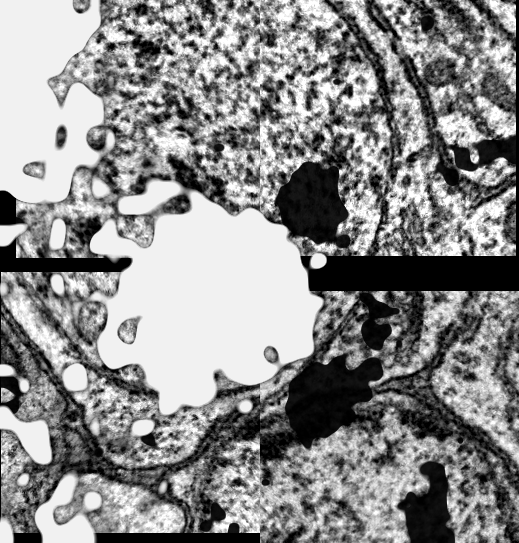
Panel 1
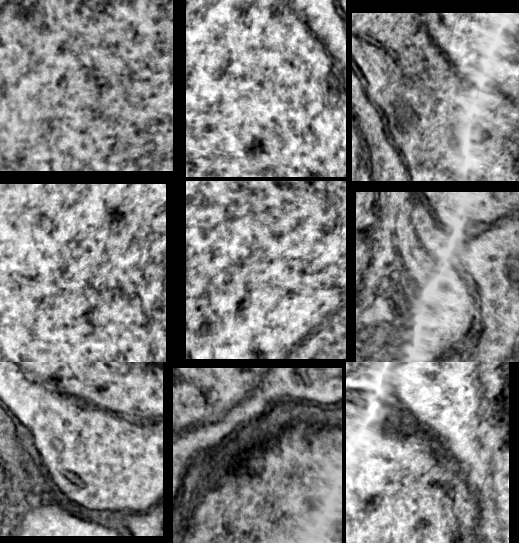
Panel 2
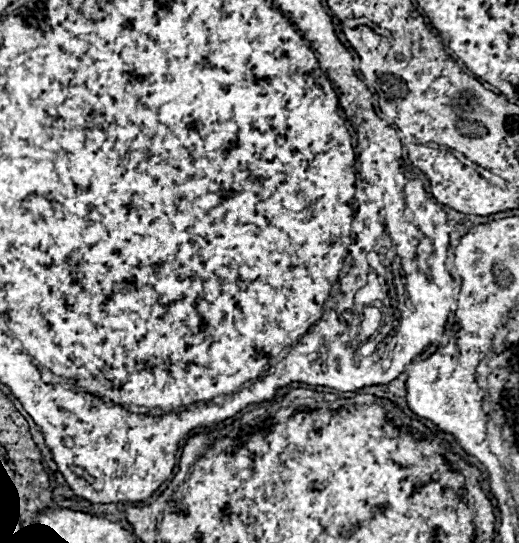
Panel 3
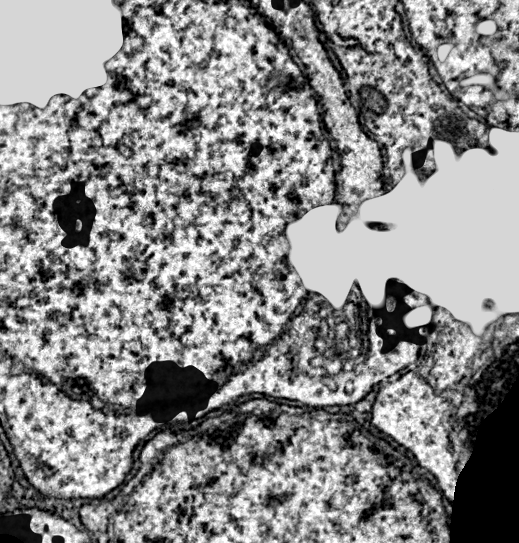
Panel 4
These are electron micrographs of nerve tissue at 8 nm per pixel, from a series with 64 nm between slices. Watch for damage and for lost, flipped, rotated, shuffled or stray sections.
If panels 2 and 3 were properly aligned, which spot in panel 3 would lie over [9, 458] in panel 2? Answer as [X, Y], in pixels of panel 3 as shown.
[20, 455]

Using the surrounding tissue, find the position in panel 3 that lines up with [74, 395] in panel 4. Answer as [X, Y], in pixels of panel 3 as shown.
[109, 397]

